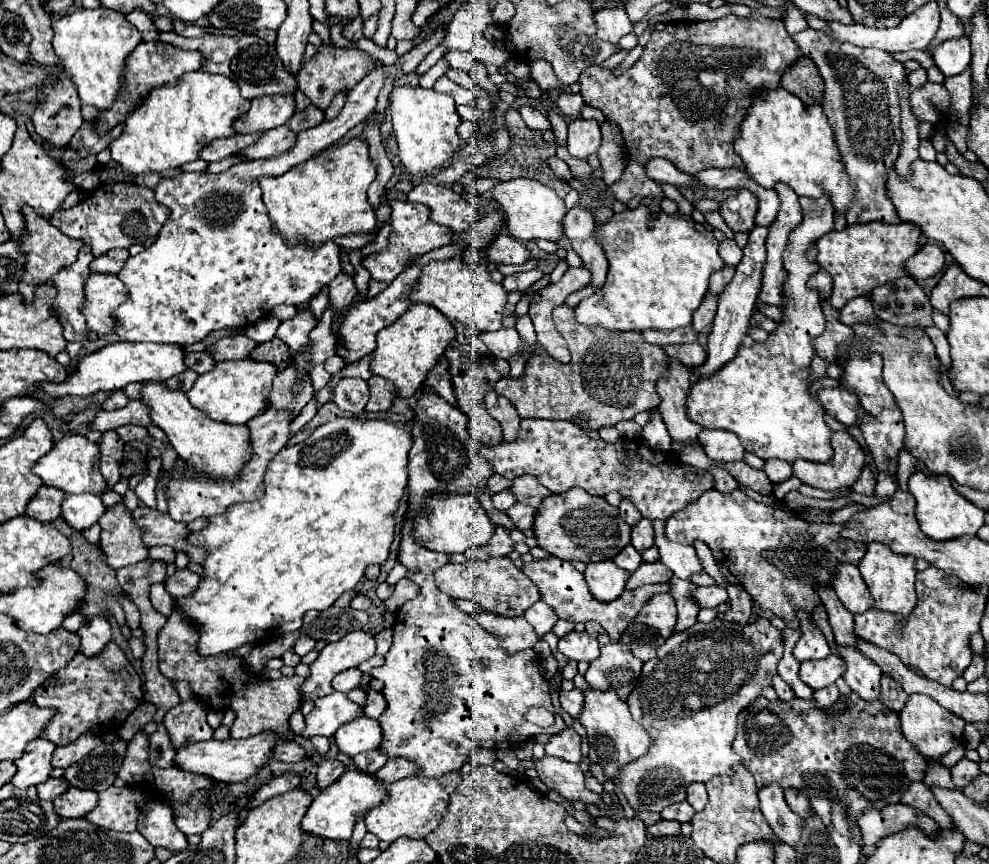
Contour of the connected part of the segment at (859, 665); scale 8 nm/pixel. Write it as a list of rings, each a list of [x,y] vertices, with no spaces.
[[[840,647],[840,655],[846,661],[844,679],[850,685],[850,689],[866,701],[880,699],[880,675],[882,675],[880,667],[860,651],[850,647]]]

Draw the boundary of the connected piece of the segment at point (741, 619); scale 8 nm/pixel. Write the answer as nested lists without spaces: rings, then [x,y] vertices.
[[[728,583],[728,601],[730,601],[730,611],[718,615],[724,621],[738,621],[738,623],[748,623],[750,613],[752,613],[752,597],[742,585]]]

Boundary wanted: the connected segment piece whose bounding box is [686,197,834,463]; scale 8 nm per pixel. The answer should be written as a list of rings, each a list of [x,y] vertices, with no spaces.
[[[826,197],[822,199],[800,199],[802,205],[802,223],[794,229],[790,235],[790,245],[784,255],[784,269],[790,273],[786,281],[786,297],[788,303],[784,305],[784,319],[778,323],[778,329],[770,335],[768,341],[764,343],[752,343],[752,345],[742,345],[736,353],[736,357],[726,363],[720,371],[716,371],[710,377],[698,379],[692,389],[690,389],[690,399],[686,401],[688,407],[688,417],[702,425],[704,429],[726,429],[732,431],[740,437],[744,449],[748,453],[754,453],[762,457],[764,461],[768,459],[782,459],[786,463],[794,463],[796,459],[806,459],[814,463],[828,463],[832,459],[832,429],[824,421],[824,407],[820,405],[818,395],[812,395],[810,391],[810,361],[814,357],[814,345],[812,339],[816,339],[824,331],[824,315],[818,303],[818,291],[810,291],[806,287],[806,281],[812,273],[816,273],[816,265],[806,259],[806,249],[808,245],[826,235],[834,227],[834,211],[832,205],[828,203]]]

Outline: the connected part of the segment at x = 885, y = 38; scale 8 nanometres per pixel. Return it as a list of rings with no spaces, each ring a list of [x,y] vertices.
[[[928,3],[922,9],[914,11],[912,15],[908,15],[906,19],[902,19],[902,23],[898,27],[890,27],[890,29],[868,29],[864,25],[846,25],[846,23],[838,23],[838,21],[828,21],[830,27],[830,37],[842,43],[852,43],[856,47],[878,47],[884,51],[912,51],[912,49],[924,49],[932,37],[938,31],[938,21],[940,21],[940,13],[938,13],[938,5],[936,3]]]

